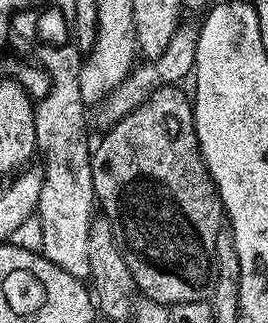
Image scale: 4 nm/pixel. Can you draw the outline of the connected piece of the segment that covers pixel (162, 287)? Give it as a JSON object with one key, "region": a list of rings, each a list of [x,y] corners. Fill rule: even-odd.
{"region":[[[165,84],[157,91],[153,91],[153,95],[149,95],[149,99],[145,99],[145,103],[141,103],[141,107],[137,107],[129,115],[125,115],[119,121],[114,122],[114,124],[104,132],[108,133],[100,139],[99,146],[97,144],[94,146],[91,155],[95,199],[102,216],[107,217],[113,227],[115,242],[121,251],[121,255],[125,255],[125,263],[129,263],[129,271],[135,280],[136,290],[138,290],[142,296],[144,293],[145,296],[143,297],[146,298],[148,302],[155,302],[168,307],[176,305],[177,303],[205,301],[210,298],[213,284],[213,270],[215,268],[217,235],[225,225],[225,214],[223,212],[223,204],[219,198],[219,192],[215,189],[213,179],[207,170],[207,164],[203,162],[203,156],[199,150],[199,140],[197,139],[197,131],[195,130],[193,101],[188,94],[186,97],[181,89],[178,84]]]}

